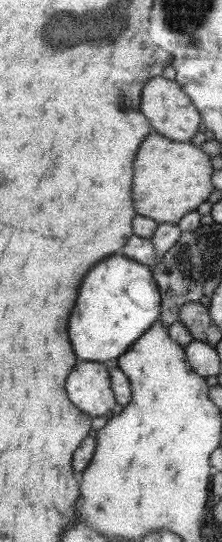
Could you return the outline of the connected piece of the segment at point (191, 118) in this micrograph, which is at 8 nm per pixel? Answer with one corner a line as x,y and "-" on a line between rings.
154,78
144,88
144,100
142,100
142,112
153,125
154,131
160,135
178,143
190,142
202,124
202,114
198,111
197,105
186,94
185,89
174,80
166,78

